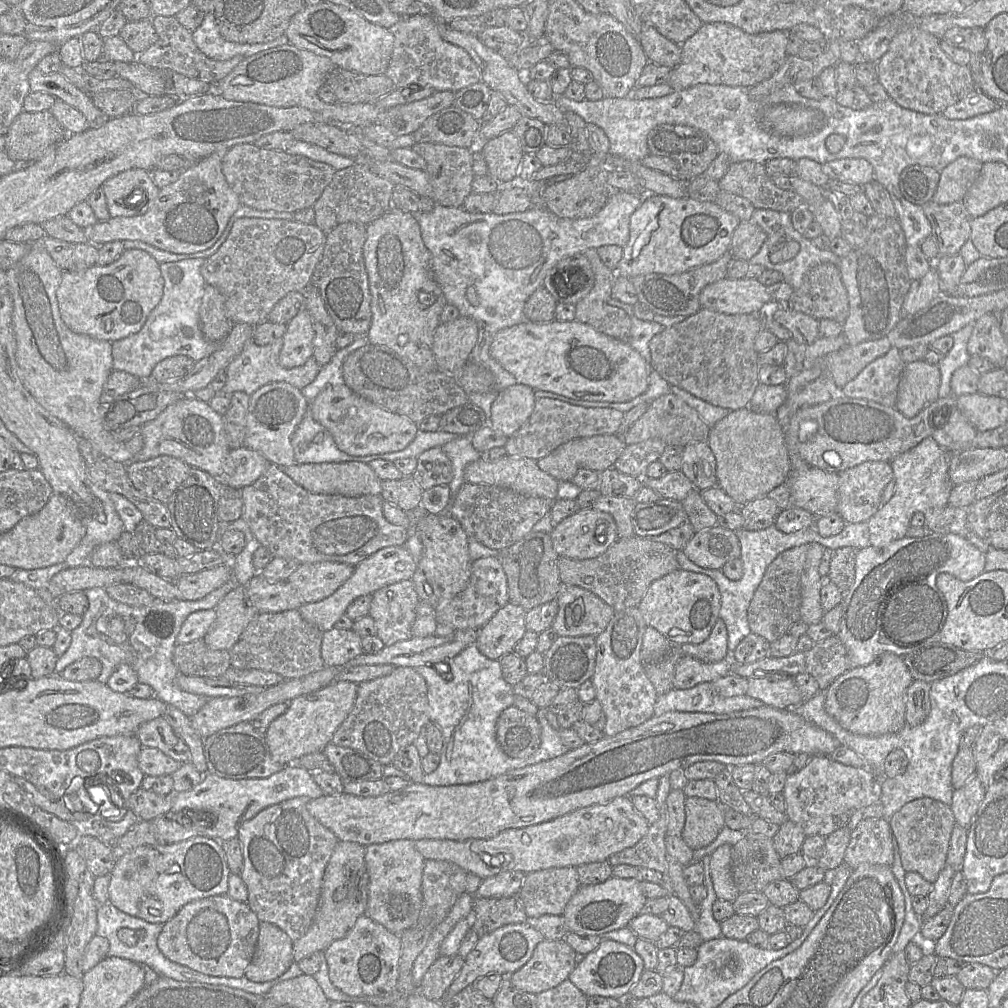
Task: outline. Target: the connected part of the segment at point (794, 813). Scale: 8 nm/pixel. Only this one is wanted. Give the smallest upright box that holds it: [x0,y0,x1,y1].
[783,755,881,836]

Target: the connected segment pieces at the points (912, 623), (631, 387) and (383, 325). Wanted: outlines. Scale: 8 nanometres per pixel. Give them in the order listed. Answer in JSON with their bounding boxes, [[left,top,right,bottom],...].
[[837,532,985,667],[490,320,651,401],[363,207,447,371]]

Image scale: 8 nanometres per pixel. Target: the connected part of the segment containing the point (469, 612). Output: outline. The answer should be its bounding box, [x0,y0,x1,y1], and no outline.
[436,557,509,630]

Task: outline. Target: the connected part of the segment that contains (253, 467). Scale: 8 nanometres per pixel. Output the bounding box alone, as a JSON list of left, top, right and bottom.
[221,446,270,490]

